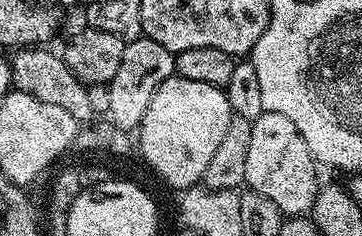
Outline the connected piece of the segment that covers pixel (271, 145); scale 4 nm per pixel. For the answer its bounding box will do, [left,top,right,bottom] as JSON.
[244,111,318,218]

